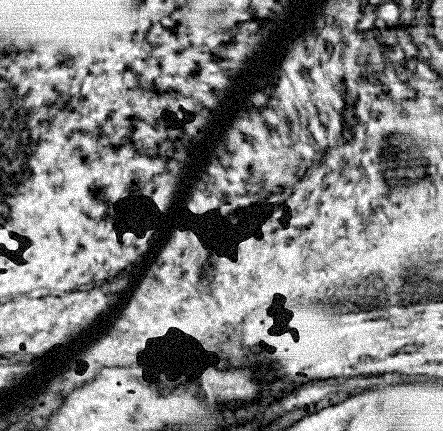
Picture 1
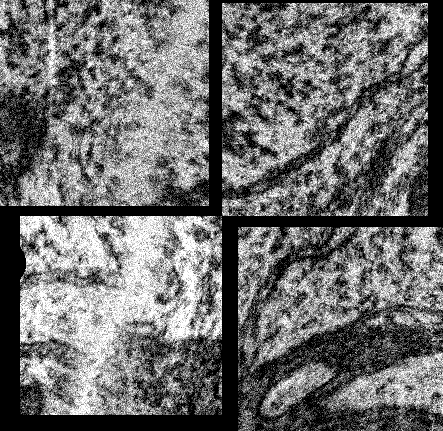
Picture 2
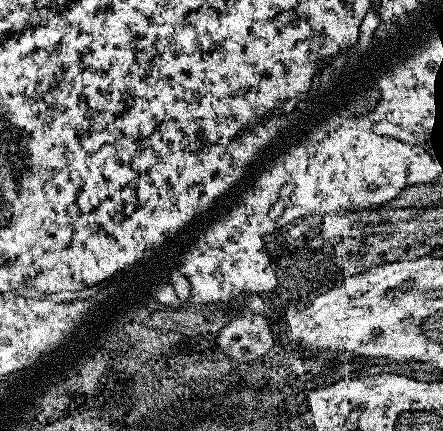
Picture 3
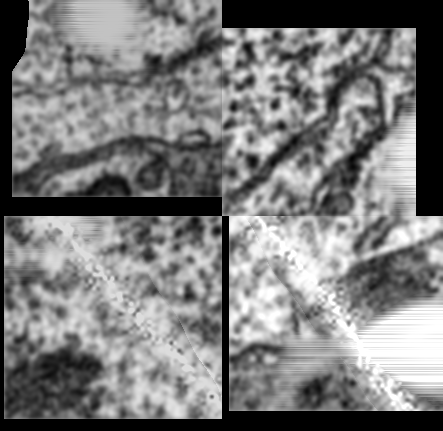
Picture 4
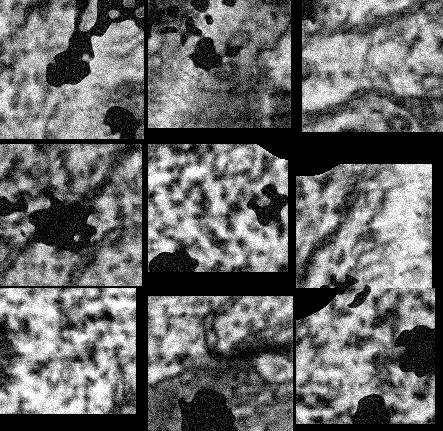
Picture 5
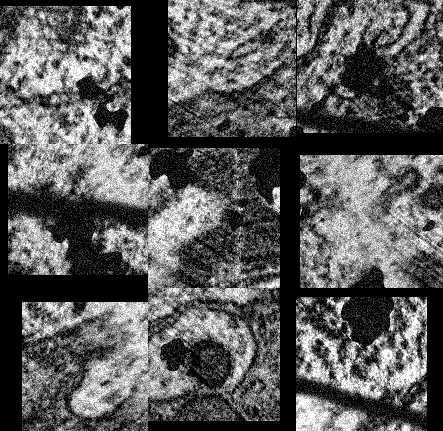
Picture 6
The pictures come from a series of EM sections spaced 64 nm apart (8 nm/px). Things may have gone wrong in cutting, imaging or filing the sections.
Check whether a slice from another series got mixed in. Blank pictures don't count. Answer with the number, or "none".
none

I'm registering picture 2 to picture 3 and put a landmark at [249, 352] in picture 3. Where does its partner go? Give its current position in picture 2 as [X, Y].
[294, 397]

